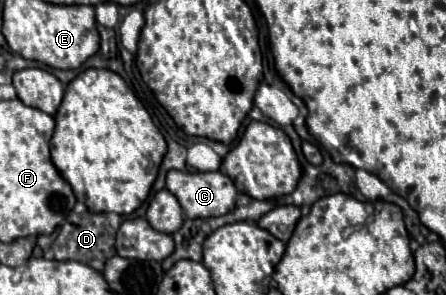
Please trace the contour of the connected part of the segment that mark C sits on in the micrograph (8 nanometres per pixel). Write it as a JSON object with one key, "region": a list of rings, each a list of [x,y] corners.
{"region":[[[172,169],[166,175],[166,189],[180,201],[184,215],[190,219],[218,217],[218,215],[224,215],[236,207],[238,191],[236,191],[232,179],[220,171],[200,173],[200,171],[176,171],[176,169]]]}

